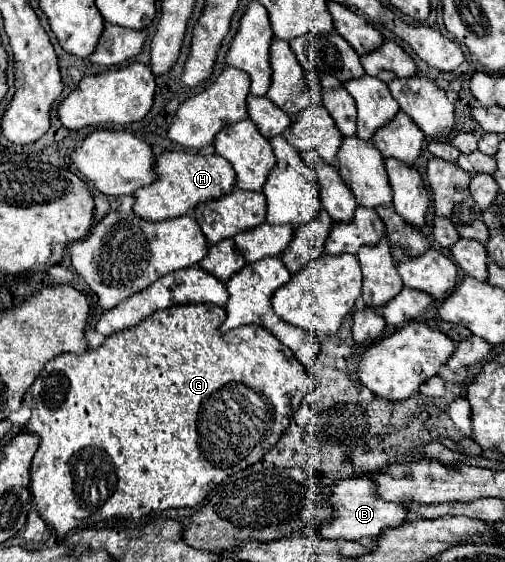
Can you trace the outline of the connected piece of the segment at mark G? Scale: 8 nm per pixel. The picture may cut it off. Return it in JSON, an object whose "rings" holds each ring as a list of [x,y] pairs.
{"rings":[[[173,305],[171,309],[163,309],[153,313],[149,319],[139,323],[133,329],[113,333],[105,339],[105,343],[97,349],[87,349],[83,353],[61,353],[53,357],[45,369],[37,375],[33,389],[29,389],[23,397],[23,405],[31,409],[31,419],[25,425],[27,431],[39,437],[39,449],[31,461],[31,493],[35,497],[35,507],[39,517],[47,523],[49,529],[63,539],[75,523],[101,523],[113,519],[125,519],[139,523],[143,517],[175,509],[175,507],[195,507],[199,505],[225,477],[243,471],[245,467],[263,459],[263,455],[275,447],[283,431],[289,427],[299,403],[307,391],[311,391],[311,377],[305,367],[297,361],[297,357],[281,345],[269,331],[263,327],[239,327],[235,331],[221,333],[219,326],[225,320],[226,312],[217,305]]]}

